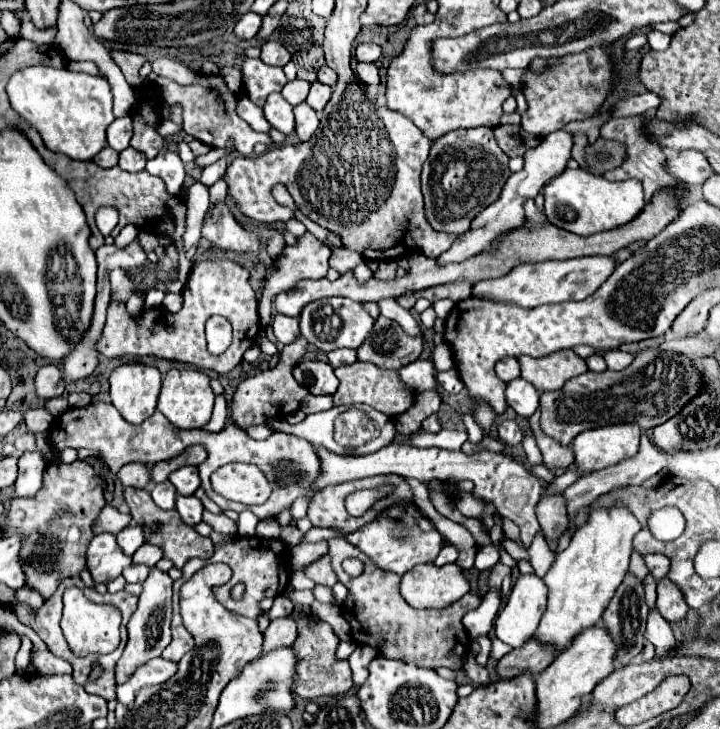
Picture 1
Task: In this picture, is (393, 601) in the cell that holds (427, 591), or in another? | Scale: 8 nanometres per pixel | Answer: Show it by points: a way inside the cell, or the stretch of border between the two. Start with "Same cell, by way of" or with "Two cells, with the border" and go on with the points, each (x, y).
Two cells, with the border (401, 576), (400, 593), (416, 609), (445, 609), (470, 592)

